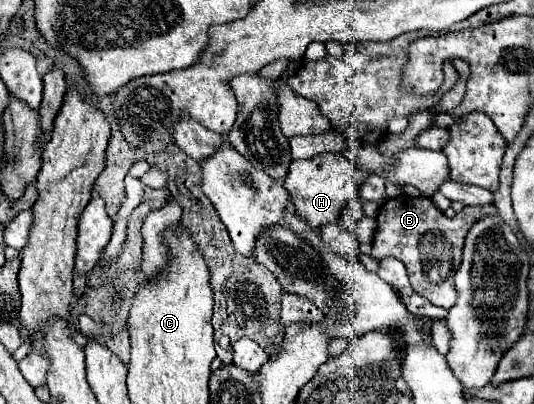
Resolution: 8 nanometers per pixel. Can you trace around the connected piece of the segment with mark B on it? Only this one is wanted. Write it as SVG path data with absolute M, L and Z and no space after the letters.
M398 195L394 199L388 199L384 207L376 213L376 233L372 237L372 251L370 257L376 261L382 261L384 257L396 257L398 261L404 261L408 269L408 279L412 289L428 299L430 303L450 309L456 303L456 289L452 285L452 277L456 275L456 269L460 267L462 247L468 231L472 229L474 221L480 221L488 215L496 215L494 205L482 205L482 207L464 207L456 217L448 219L432 199L428 197L410 197L410 195Z

